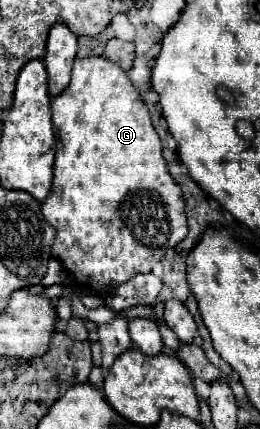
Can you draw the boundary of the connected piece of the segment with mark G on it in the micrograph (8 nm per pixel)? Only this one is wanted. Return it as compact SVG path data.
M102 56L78 58L74 62L70 86L60 96L52 98L52 122L58 136L54 184L50 196L42 204L46 222L56 228L52 256L62 260L74 284L84 292L112 292L136 274L152 272L166 250L176 248L176 244L186 238L188 224L182 190L168 172L160 136L152 126L150 112L140 92L118 64Z

